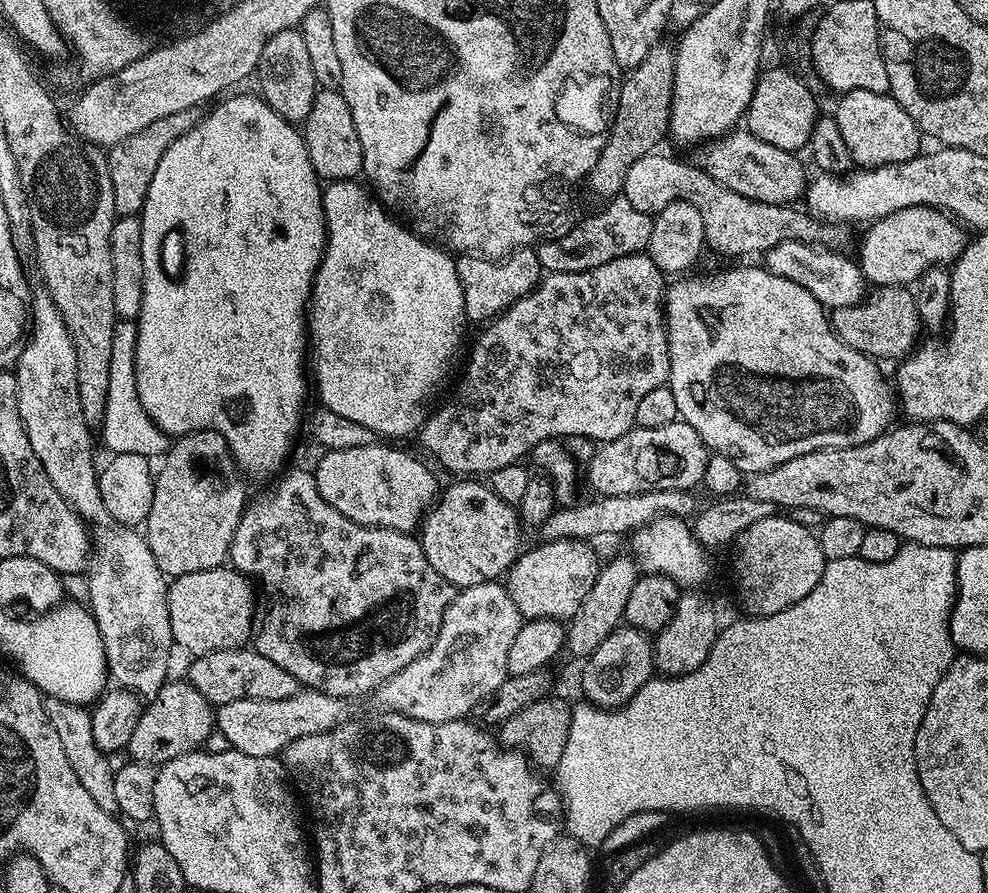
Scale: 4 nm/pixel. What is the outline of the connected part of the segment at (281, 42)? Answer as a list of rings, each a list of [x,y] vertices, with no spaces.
[[[287,28],[268,39],[254,76],[260,79],[259,95],[282,119],[299,125],[308,117],[318,85],[310,67],[306,42],[302,42],[302,34],[296,28]]]

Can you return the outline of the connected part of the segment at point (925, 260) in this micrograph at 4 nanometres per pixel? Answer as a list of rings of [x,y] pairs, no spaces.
[[[910,206],[906,210],[898,210],[886,214],[880,220],[873,220],[867,225],[868,233],[860,244],[858,263],[865,280],[872,286],[885,284],[902,284],[911,286],[926,270],[933,266],[948,266],[960,257],[966,243],[965,225],[953,218],[949,213],[930,206]]]

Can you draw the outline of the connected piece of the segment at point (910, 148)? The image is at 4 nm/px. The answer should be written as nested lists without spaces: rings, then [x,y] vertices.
[[[850,90],[839,97],[840,100],[834,109],[834,115],[838,122],[838,130],[842,130],[842,138],[846,141],[846,150],[850,150],[853,165],[861,168],[877,168],[883,164],[897,164],[914,158],[920,151],[922,133],[920,127],[898,106],[898,102],[891,94],[883,92],[871,92],[870,90]]]

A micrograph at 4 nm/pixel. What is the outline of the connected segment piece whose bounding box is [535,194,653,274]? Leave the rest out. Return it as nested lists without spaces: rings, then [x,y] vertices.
[[[622,194],[611,197],[605,204],[608,205],[598,209],[593,216],[588,216],[585,220],[577,219],[570,234],[562,234],[562,238],[545,240],[543,244],[535,245],[538,262],[545,273],[574,274],[594,270],[594,266],[606,266],[606,262],[614,262],[614,258],[635,256],[647,249],[653,217],[630,206],[630,202]]]

